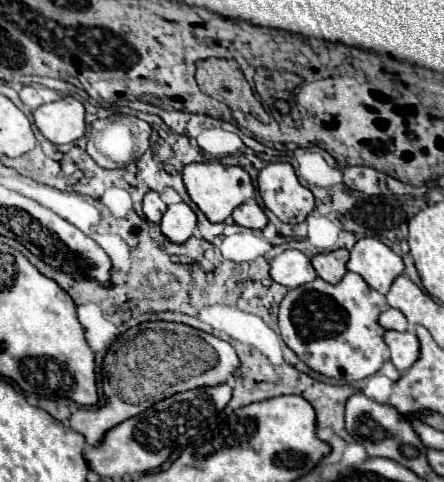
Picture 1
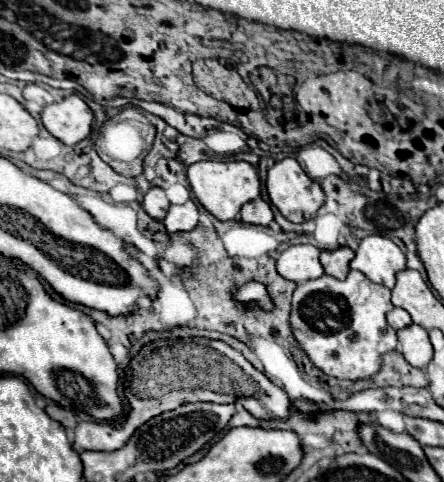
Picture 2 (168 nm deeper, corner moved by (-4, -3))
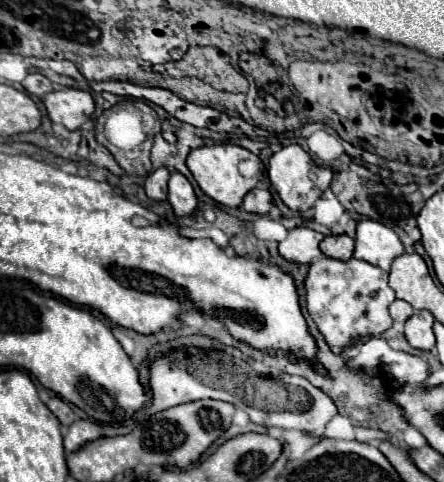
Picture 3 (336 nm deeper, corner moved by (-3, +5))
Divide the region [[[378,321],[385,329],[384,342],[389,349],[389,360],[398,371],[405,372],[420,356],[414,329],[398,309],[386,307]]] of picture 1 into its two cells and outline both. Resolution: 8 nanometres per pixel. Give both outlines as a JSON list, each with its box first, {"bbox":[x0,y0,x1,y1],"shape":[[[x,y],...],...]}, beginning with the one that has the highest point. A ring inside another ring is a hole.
[{"bbox":[378,307,411,333],"shape":[[[386,307],[385,311],[379,316],[378,321],[385,331],[398,331],[399,333],[405,333],[411,329],[409,322],[404,317],[401,311]]]},{"bbox":[384,328,420,373],"shape":[[[412,328],[405,333],[385,331],[384,342],[389,349],[389,360],[402,373],[420,356],[420,344]]]}]

